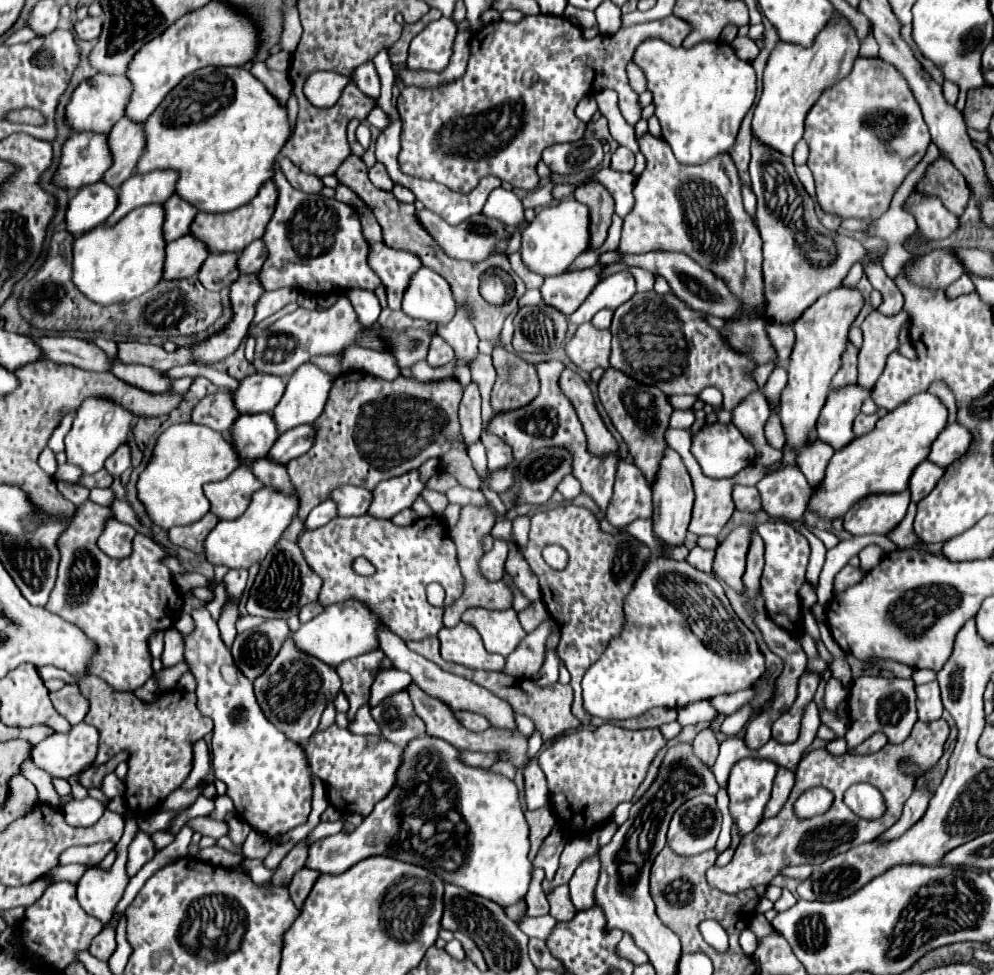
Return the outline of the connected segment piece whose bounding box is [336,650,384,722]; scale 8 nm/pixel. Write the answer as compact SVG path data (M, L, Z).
M372 650L368 654L362 654L358 658L352 658L336 668L340 680L342 680L342 692L346 694L350 702L348 720L354 722L354 716L360 706L368 704L368 692L372 686L372 680L376 678L376 668L380 668L380 660L384 660L382 650Z

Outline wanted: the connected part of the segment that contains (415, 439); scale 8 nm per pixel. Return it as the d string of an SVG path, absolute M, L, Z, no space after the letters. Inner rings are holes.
M346 372L336 376L324 412L312 424L312 428L316 428L312 448L308 450L308 454L288 462L286 466L288 476L300 496L300 518L304 520L314 506L328 500L330 490L338 484L354 484L372 490L382 480L416 470L428 458L446 454L452 448L454 440L460 440L466 446L458 422L458 404L462 400L462 392L464 388L460 388L456 380L448 378L426 384L404 376L388 382L368 372Z

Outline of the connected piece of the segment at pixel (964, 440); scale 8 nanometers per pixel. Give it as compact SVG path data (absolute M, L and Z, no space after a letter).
M954 422L946 426L944 432L940 432L940 436L932 442L932 452L928 454L928 460L946 468L948 464L952 464L952 460L960 458L968 450L970 440L972 440L970 432Z

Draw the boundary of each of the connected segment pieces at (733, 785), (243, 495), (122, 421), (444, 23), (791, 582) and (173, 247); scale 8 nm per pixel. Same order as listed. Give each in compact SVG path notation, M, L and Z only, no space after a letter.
M738 760L728 778L728 796L730 796L730 814L734 820L734 826L740 836L752 832L764 818L764 808L770 800L772 792L772 780L776 776L776 764L770 760Z
M240 466L226 480L204 484L204 496L210 500L210 512L214 512L220 520L234 520L242 516L252 500L252 494L262 486L264 484L256 480L250 468Z
M88 398L80 406L80 412L76 412L74 424L70 432L66 434L66 460L68 464L74 464L82 470L82 474L94 474L104 468L104 460L128 440L128 434L132 430L134 416L124 410L122 406L102 400L102 398Z
M446 16L430 22L410 42L408 60L406 60L408 68L434 70L434 72L444 70L452 56L452 42L456 32L458 32L456 24Z
M760 524L760 526L756 526L756 530L766 544L766 566L764 566L764 574L760 580L762 594L766 600L766 610L780 628L788 630L792 636L800 636L802 624L798 622L800 620L800 616L798 616L800 614L798 590L800 590L804 576L806 576L808 558L810 558L810 544L790 524Z
M186 234L172 244L166 244L166 258L164 258L164 280L180 280L194 276L202 262L208 256L208 248L196 240L194 236Z

